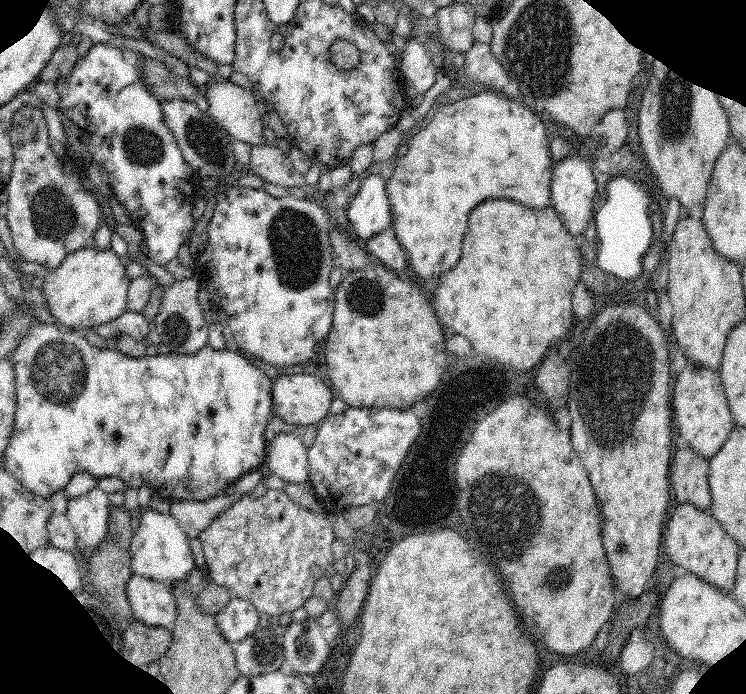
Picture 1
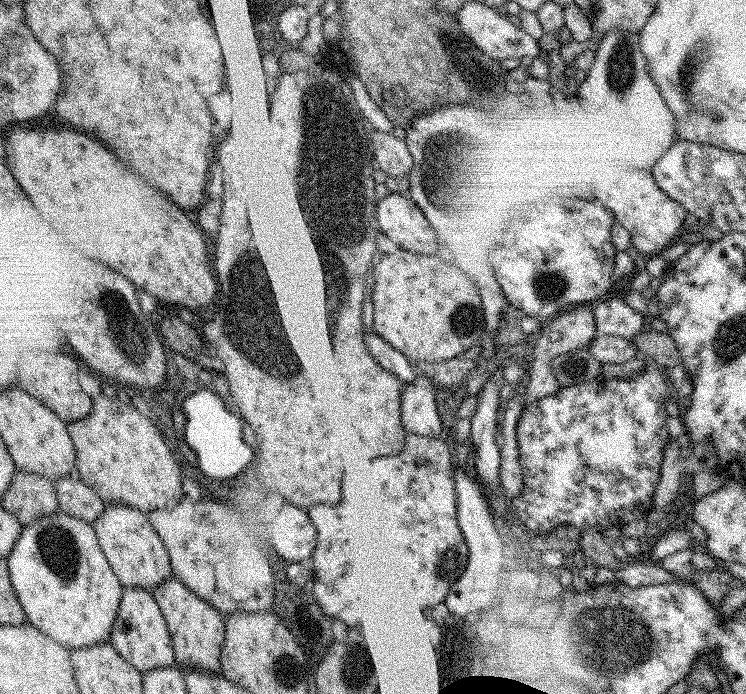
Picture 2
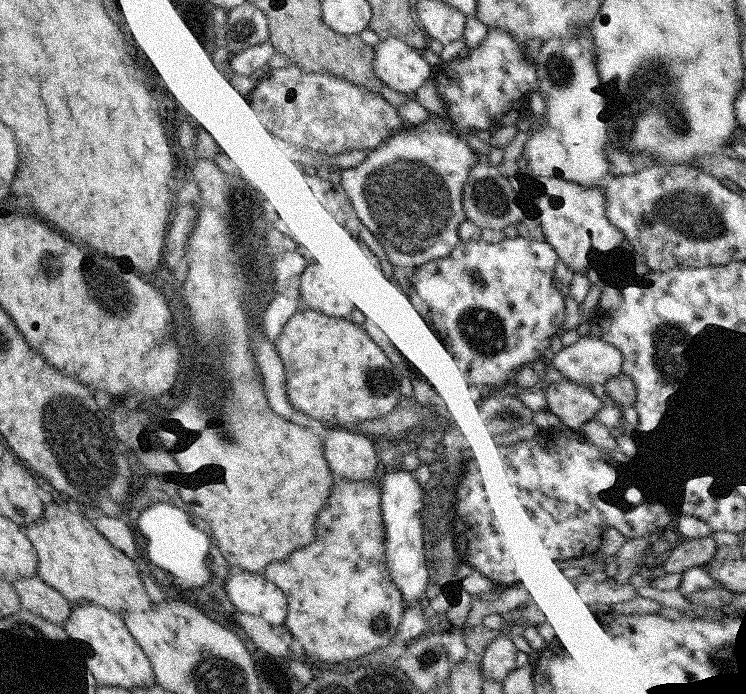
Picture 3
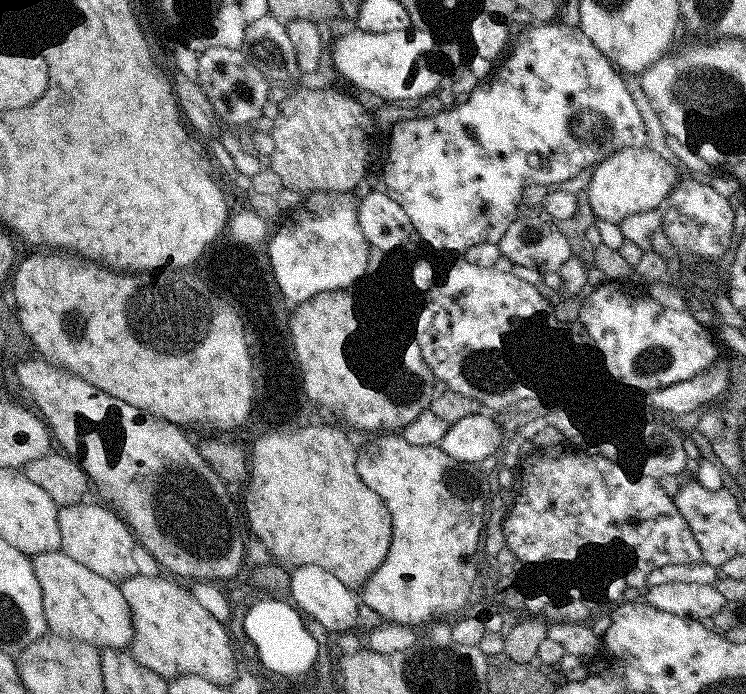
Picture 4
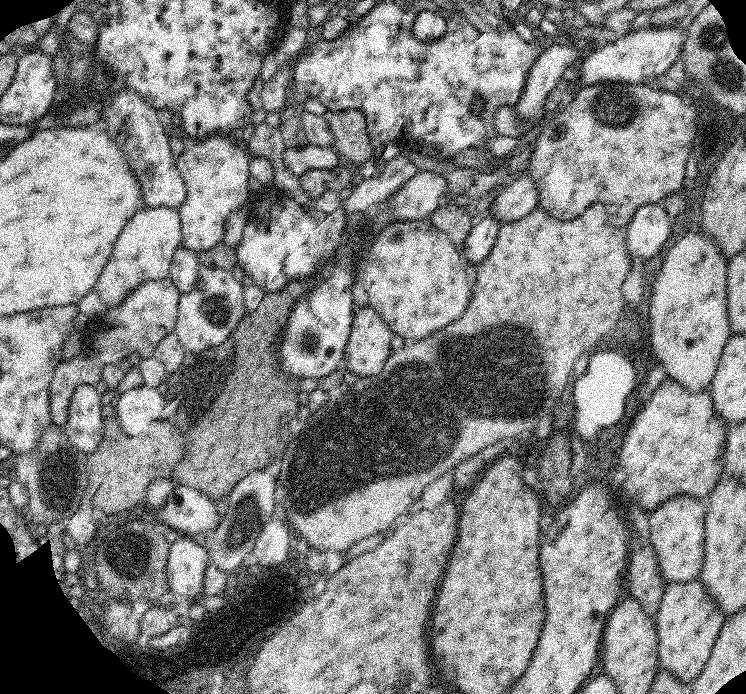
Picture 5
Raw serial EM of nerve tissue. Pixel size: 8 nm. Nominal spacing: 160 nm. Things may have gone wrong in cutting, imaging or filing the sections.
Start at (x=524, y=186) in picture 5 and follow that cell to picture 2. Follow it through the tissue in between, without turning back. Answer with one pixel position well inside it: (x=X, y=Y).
(x=421, y=416)

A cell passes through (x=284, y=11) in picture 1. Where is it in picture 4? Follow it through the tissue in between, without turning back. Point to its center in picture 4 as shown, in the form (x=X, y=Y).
(x=703, y=574)

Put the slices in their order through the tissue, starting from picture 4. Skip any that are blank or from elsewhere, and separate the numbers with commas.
4, 1, 3, 2, 5

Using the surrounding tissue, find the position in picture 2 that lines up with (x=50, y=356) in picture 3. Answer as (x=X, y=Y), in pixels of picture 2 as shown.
(x=103, y=285)

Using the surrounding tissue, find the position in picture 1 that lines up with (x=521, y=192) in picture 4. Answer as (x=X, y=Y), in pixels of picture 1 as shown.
(x=160, y=368)

